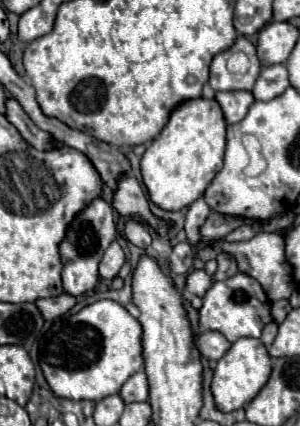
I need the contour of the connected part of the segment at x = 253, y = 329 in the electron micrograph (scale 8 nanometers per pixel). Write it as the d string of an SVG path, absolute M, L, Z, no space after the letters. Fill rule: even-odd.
M236 273L234 277L216 281L206 291L204 305L198 311L198 315L200 315L200 325L204 329L222 333L230 343L238 341L240 337L260 337L264 325L272 321L270 301L268 301L264 289L260 287L260 283L256 283L256 279L252 279L246 273Z

